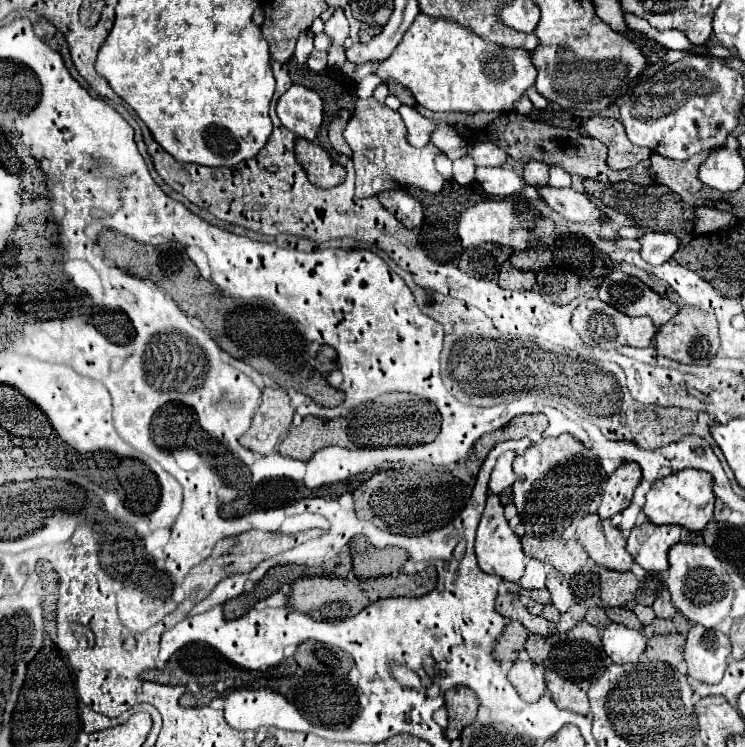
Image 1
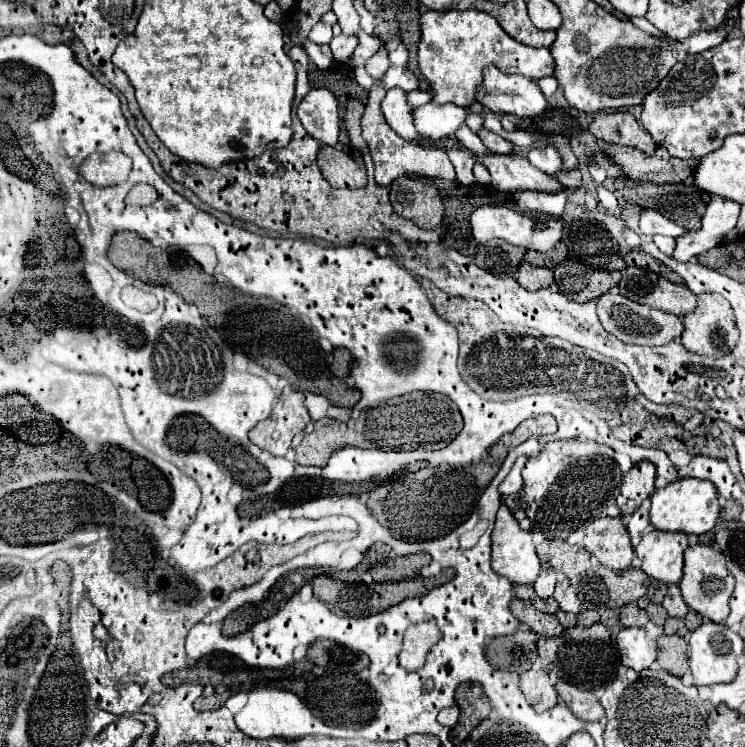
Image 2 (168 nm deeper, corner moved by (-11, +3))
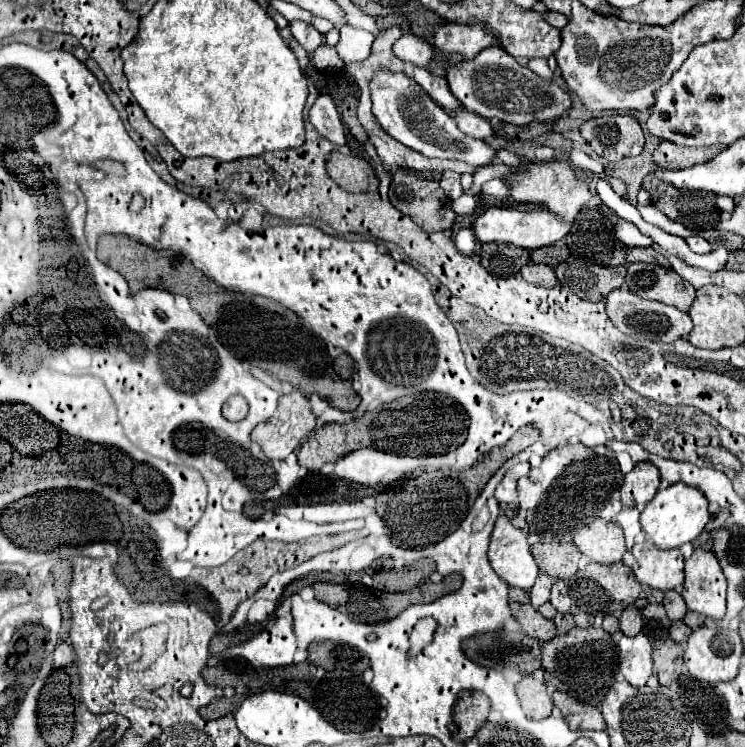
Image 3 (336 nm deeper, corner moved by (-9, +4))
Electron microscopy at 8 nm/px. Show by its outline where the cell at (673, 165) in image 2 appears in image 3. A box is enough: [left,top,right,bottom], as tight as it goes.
[653,142,725,170]

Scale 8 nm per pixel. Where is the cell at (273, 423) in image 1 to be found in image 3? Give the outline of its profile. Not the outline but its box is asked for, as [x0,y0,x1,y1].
[253,392,315,460]

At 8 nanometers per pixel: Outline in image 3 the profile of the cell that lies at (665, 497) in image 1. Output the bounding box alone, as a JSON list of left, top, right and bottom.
[641,482,711,548]

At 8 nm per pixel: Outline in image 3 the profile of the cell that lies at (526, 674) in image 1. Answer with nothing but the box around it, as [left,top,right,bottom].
[517,676,553,720]

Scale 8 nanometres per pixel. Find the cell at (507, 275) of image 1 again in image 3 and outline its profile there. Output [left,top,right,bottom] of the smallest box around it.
[521,262,557,288]

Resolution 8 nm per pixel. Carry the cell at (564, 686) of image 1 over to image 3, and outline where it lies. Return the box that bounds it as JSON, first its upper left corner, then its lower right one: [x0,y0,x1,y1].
[553,690,605,730]

